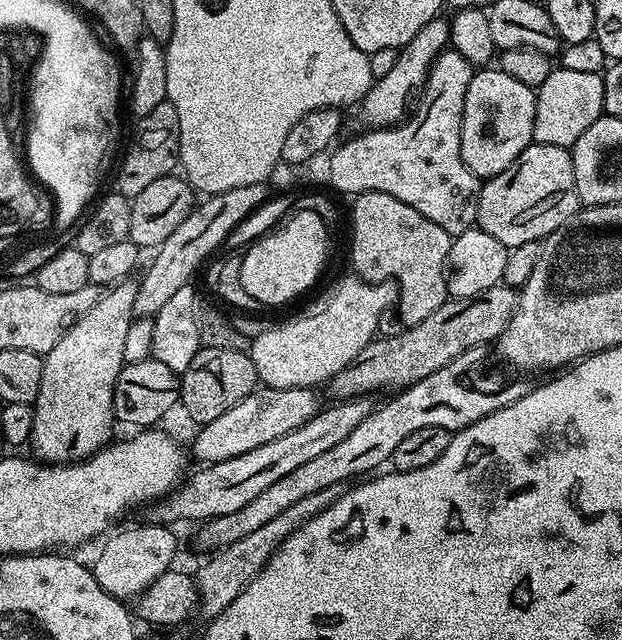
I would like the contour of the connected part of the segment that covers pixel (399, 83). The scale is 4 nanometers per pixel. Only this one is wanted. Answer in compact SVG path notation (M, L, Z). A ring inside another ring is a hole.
M446 17L429 20L429 24L425 24L425 28L421 28L421 32L417 32L417 36L413 36L413 40L409 40L409 44L399 50L397 64L393 64L390 72L374 79L368 85L367 95L361 99L360 106L363 107L359 110L360 116L363 117L362 125L367 128L386 128L404 121L409 107L427 83L427 74L431 71L432 64L439 54L448 49L450 40L451 23Z

